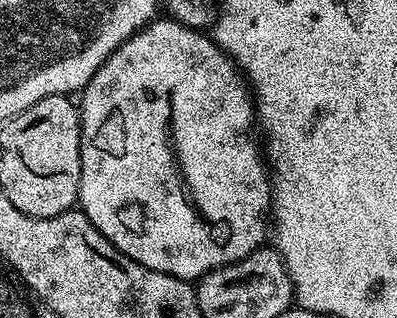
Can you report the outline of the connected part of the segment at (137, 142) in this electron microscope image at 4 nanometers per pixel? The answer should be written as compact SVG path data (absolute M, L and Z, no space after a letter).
M154 19L140 29L135 35L128 37L124 43L119 46L114 53L108 57L103 63L103 67L99 67L99 71L95 71L95 75L85 84L85 88L79 93L79 112L81 115L81 174L79 175L79 195L77 196L79 208L81 212L87 215L87 219L91 219L91 223L106 239L116 247L120 253L127 255L131 259L135 259L135 263L139 263L143 267L147 267L151 271L159 271L163 275L171 275L177 277L180 281L190 283L196 282L198 279L207 276L211 271L215 271L224 265L230 265L236 261L241 261L247 255L251 255L256 249L262 248L267 241L267 222L271 217L271 202L273 200L273 187L271 184L271 170L267 164L266 158L263 156L262 150L259 148L259 141L253 138L253 129L255 133L255 106L250 90L247 88L247 82L238 69L237 64L213 42L212 36L206 35L200 29L192 29L186 25L180 25L175 20Z

